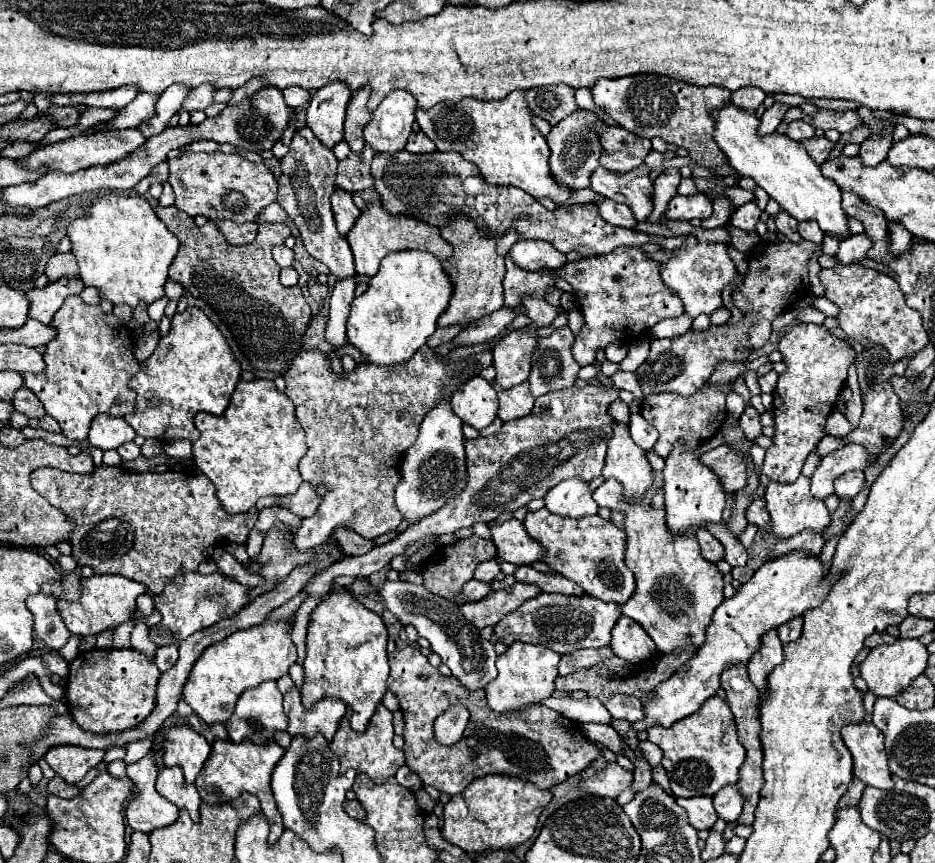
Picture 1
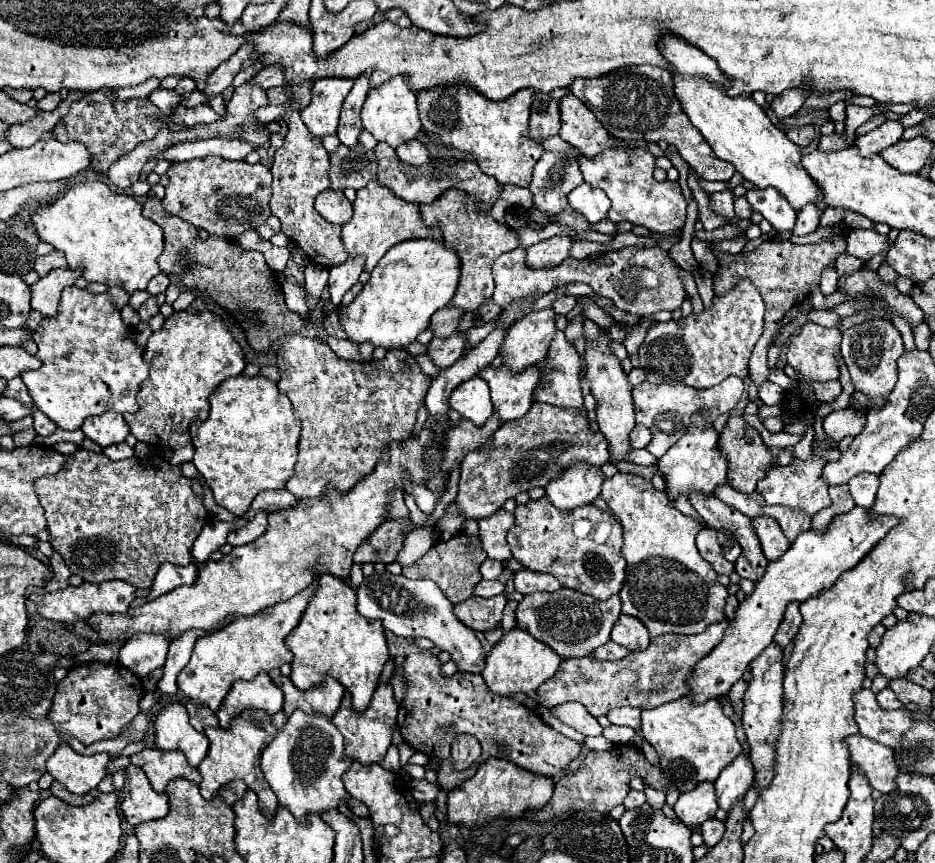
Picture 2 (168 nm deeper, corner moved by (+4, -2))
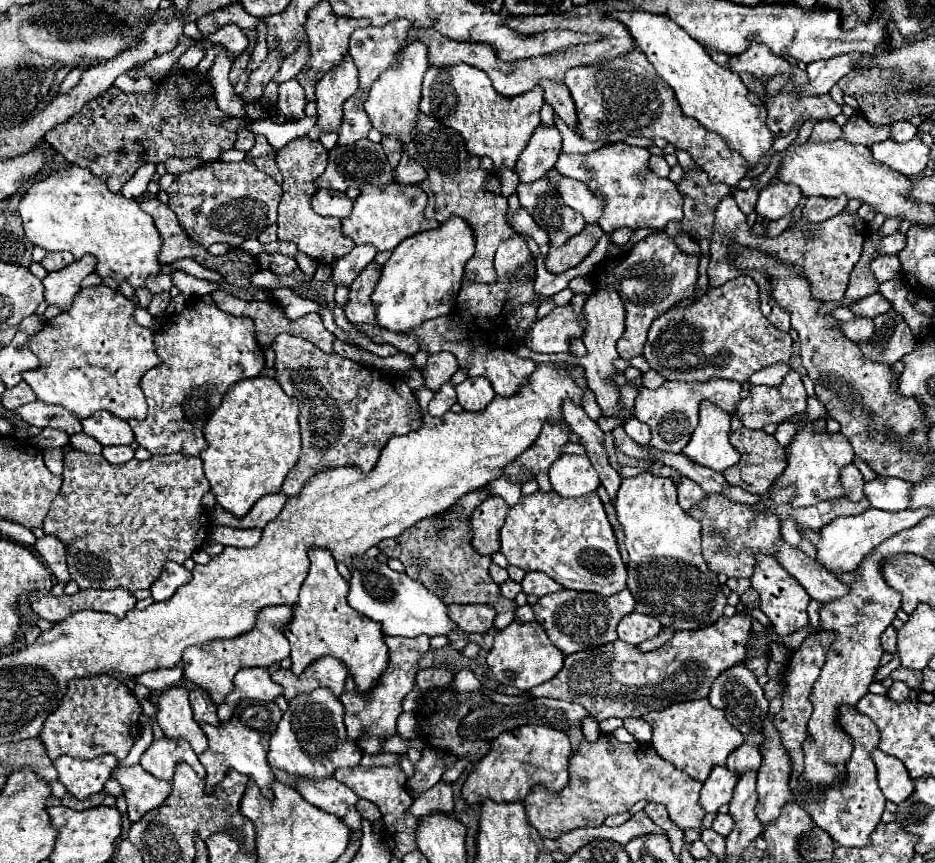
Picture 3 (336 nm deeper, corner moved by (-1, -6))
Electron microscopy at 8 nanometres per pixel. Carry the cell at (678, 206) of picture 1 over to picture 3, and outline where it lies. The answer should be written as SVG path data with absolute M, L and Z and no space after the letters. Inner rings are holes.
M614 143L588 155L560 153L554 167L560 175L586 183L604 201L604 213L598 219L598 225L606 233L620 227L664 229L670 221L682 221L682 195L670 179L662 179L650 169L650 157L648 149Z

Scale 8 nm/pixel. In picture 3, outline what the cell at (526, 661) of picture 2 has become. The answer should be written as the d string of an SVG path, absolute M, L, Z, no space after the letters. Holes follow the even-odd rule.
M530 621L510 623L506 629L502 629L494 639L494 647L490 649L486 661L498 683L516 687L520 691L530 691L532 687L550 681L562 669L564 655L558 647L550 643L544 629L536 621Z

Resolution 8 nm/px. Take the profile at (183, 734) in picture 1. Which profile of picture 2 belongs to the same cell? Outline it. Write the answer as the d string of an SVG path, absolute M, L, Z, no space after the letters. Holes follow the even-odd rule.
M171 703L165 709L161 709L153 725L155 725L155 745L159 749L185 751L193 767L197 767L207 755L207 747L209 747L207 737L191 727L183 703Z

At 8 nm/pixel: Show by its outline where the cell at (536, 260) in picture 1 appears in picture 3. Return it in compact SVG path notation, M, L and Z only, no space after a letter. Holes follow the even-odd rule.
M586 225L582 233L570 237L562 247L550 247L550 253L544 257L544 265L550 273L562 273L574 265L578 265L594 247L594 243L602 237L602 227Z

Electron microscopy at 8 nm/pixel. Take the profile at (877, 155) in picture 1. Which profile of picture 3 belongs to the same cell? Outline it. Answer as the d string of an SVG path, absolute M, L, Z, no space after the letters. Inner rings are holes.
M908 121L892 123L890 129L892 129L892 131L890 131L890 137L892 137L896 143L906 143L906 141L914 139L914 135L916 135L916 131L918 131L918 129L916 129L912 123L908 123Z

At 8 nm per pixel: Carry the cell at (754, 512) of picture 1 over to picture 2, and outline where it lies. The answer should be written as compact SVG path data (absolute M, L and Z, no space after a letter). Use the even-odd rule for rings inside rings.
M757 517L753 519L753 527L755 527L755 533L761 541L761 547L763 547L763 553L769 561L777 561L781 553L785 553L791 543L787 541L787 537L783 535L779 523L771 517Z

